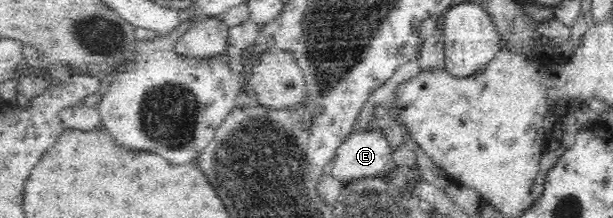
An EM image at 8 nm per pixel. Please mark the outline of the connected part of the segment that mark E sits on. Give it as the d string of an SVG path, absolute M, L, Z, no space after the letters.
M378 130L369 131L364 136L346 138L333 160L332 175L342 184L379 176L391 166L392 150Z

